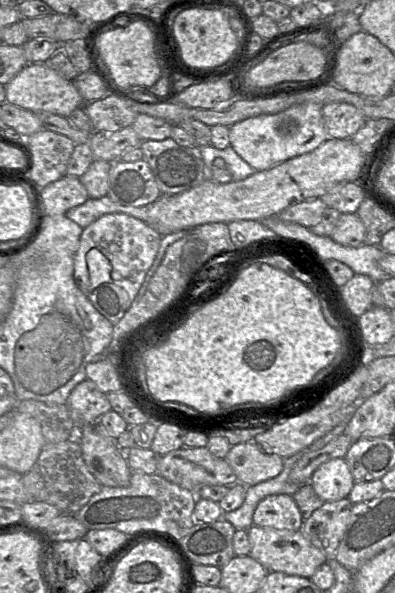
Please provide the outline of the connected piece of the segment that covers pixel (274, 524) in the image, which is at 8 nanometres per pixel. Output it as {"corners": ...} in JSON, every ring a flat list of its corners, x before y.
{"corners":[[274,494,262,499,253,514,253,524,276,530,298,531,304,520,291,495]]}

